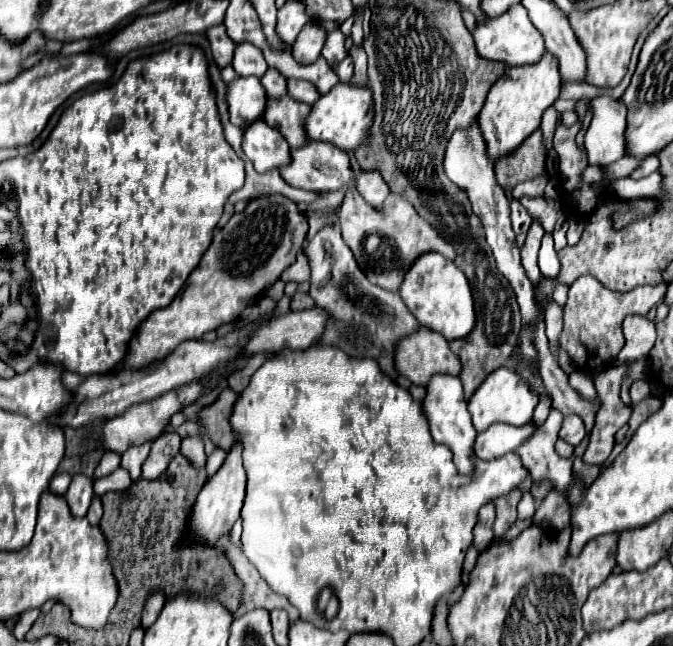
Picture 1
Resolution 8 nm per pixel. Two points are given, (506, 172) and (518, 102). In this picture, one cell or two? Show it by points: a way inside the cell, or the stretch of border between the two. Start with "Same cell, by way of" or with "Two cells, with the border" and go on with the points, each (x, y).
Two cells, with the border (494, 162), (497, 162), (504, 156), (513, 154), (531, 133), (540, 128)

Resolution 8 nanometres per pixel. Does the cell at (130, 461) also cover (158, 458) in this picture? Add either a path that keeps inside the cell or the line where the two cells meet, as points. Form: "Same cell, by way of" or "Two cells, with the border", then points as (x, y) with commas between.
Two cells, with the border (141, 479), (143, 465), (145, 464), (147, 457), (149, 457), (149, 453), (151, 452), (151, 441)

